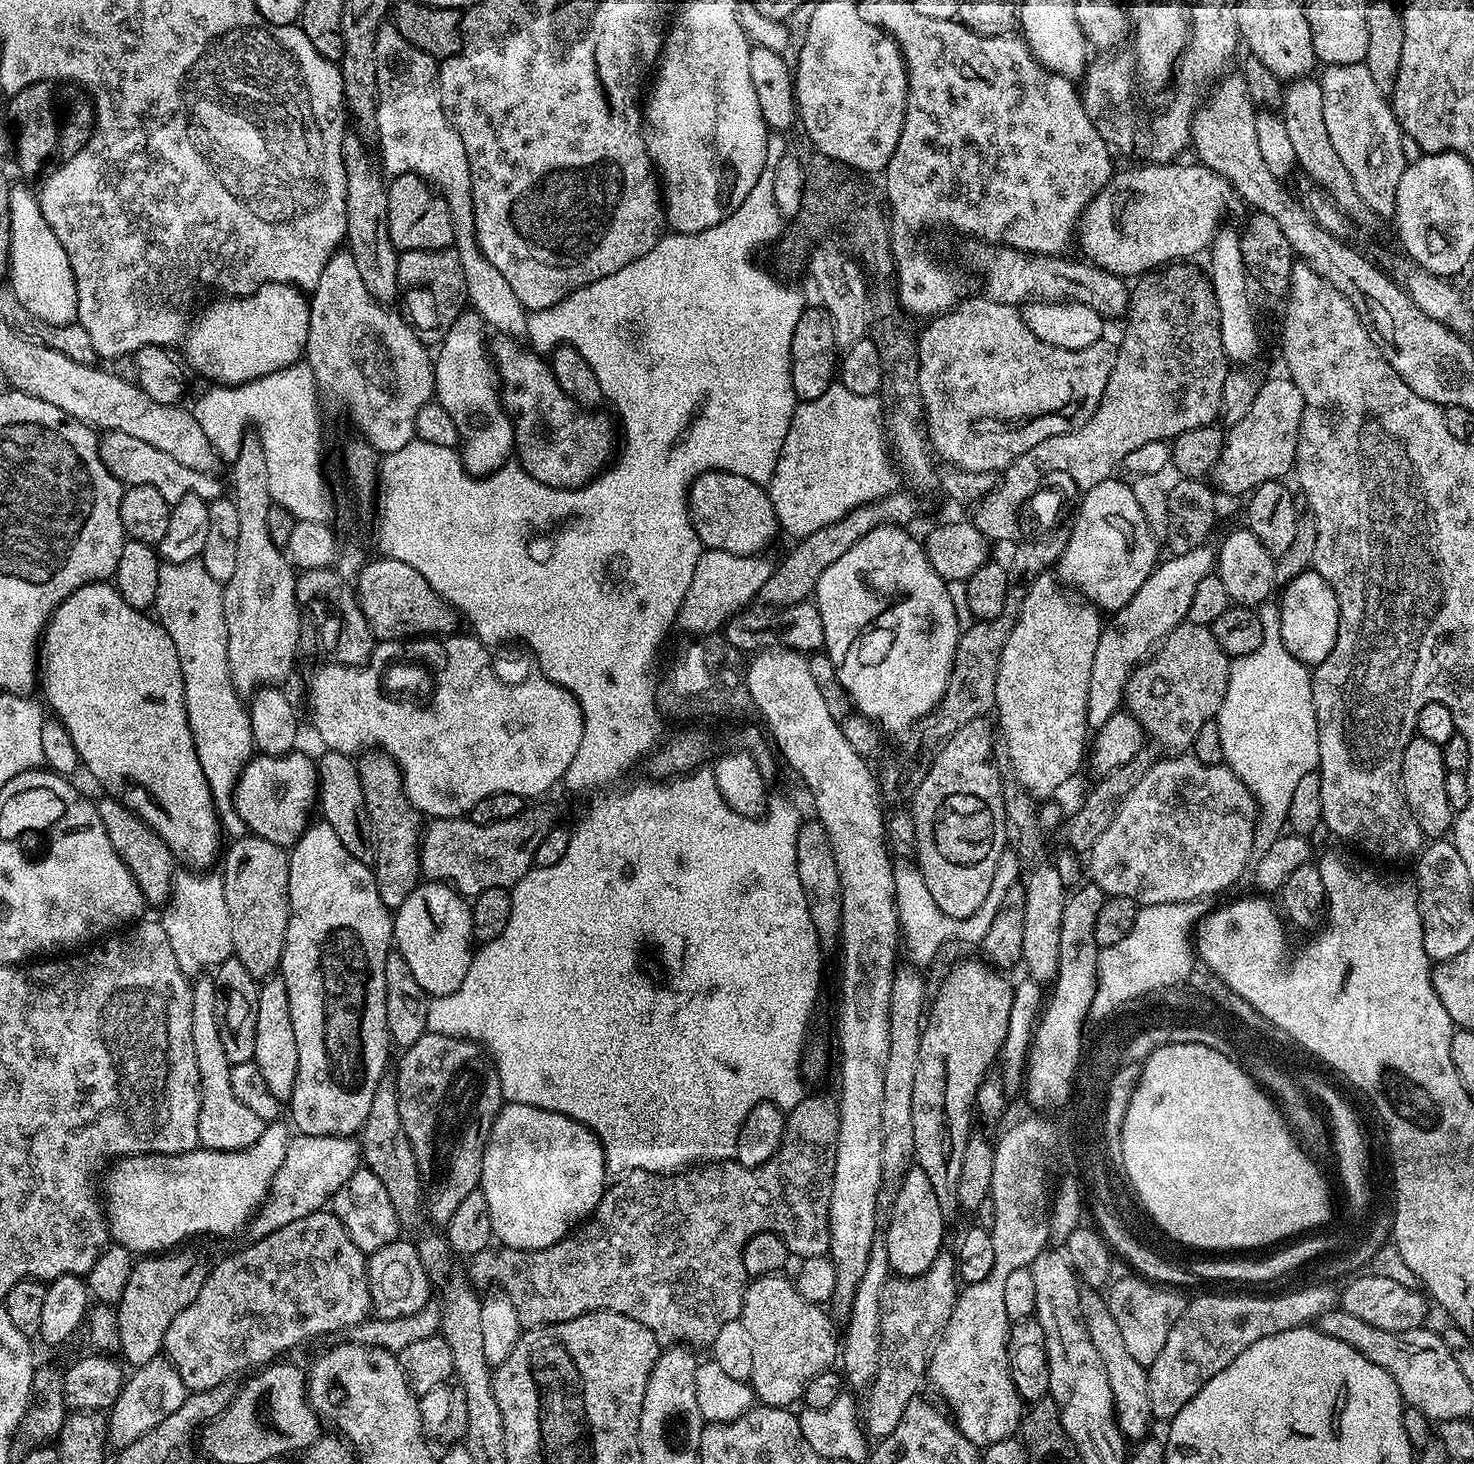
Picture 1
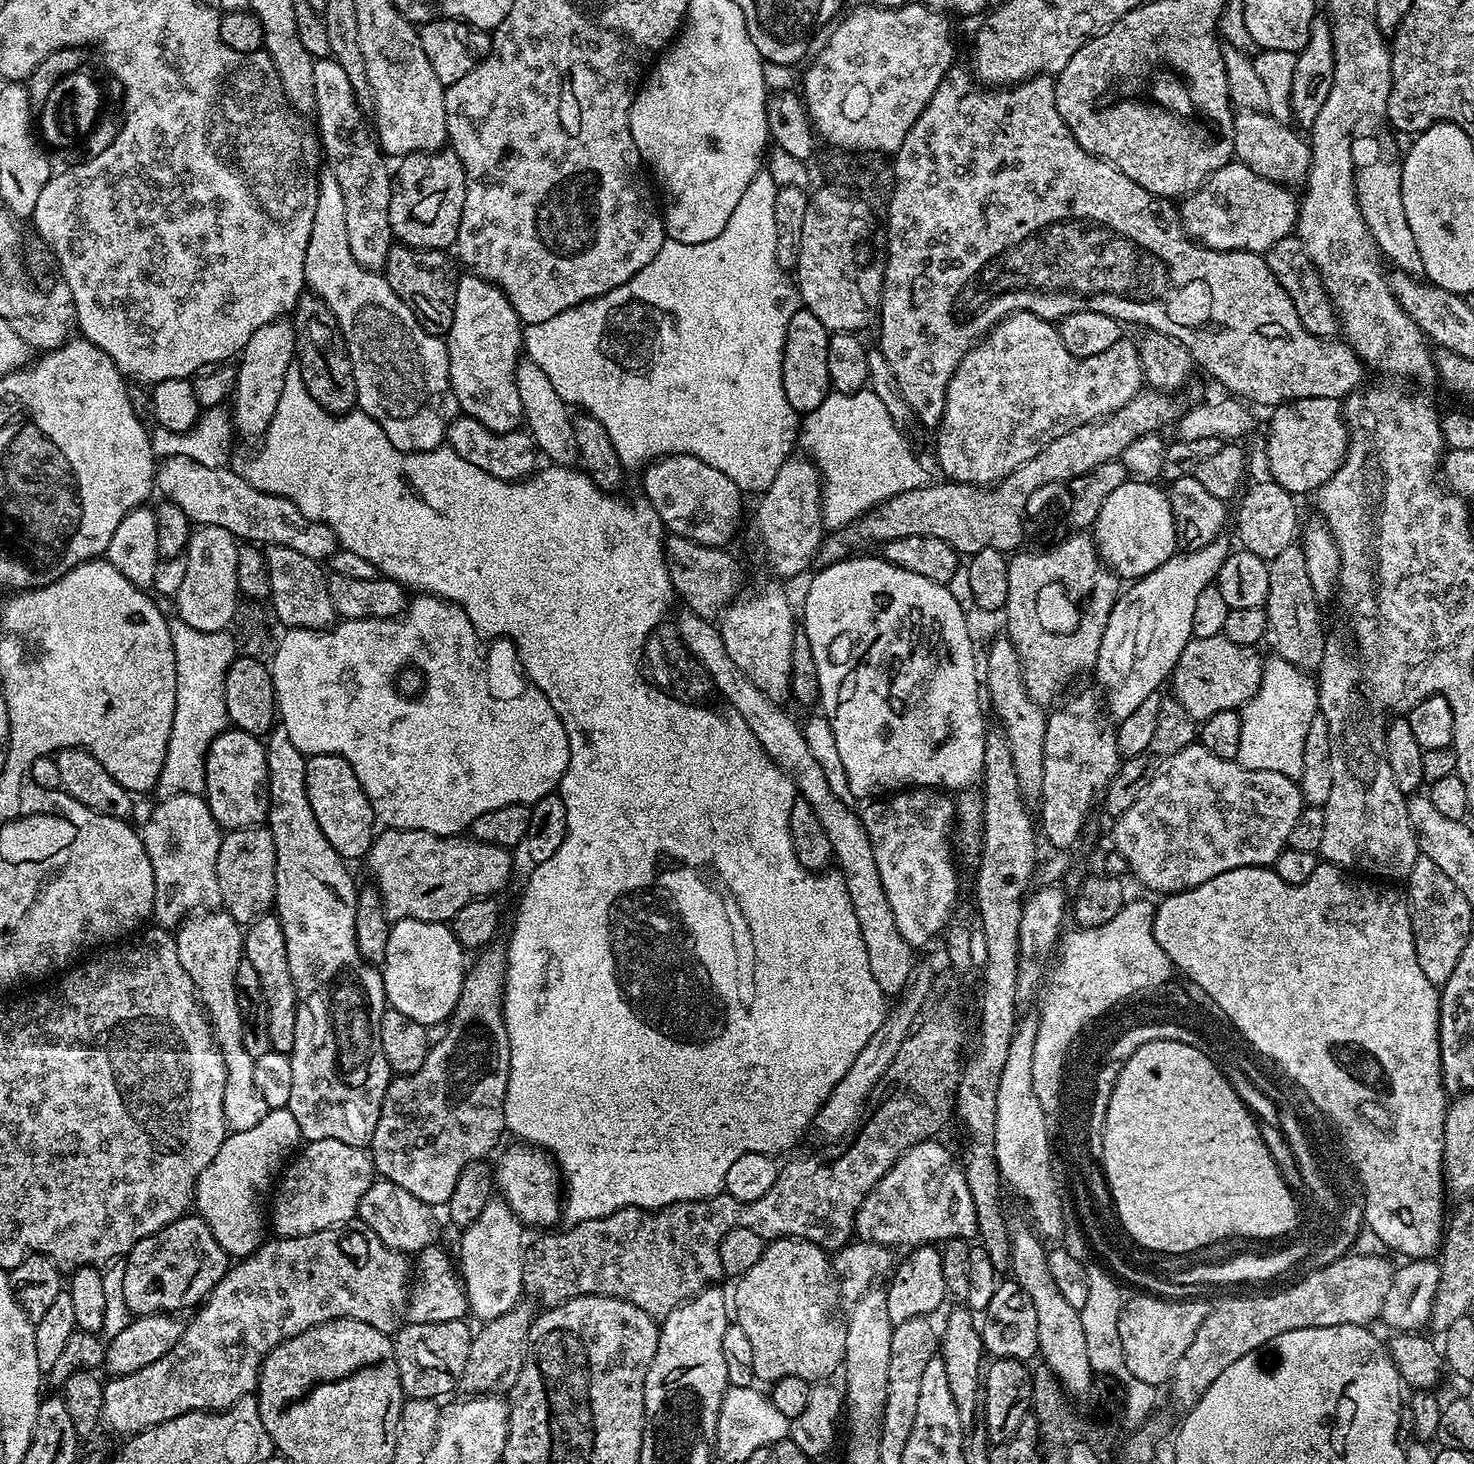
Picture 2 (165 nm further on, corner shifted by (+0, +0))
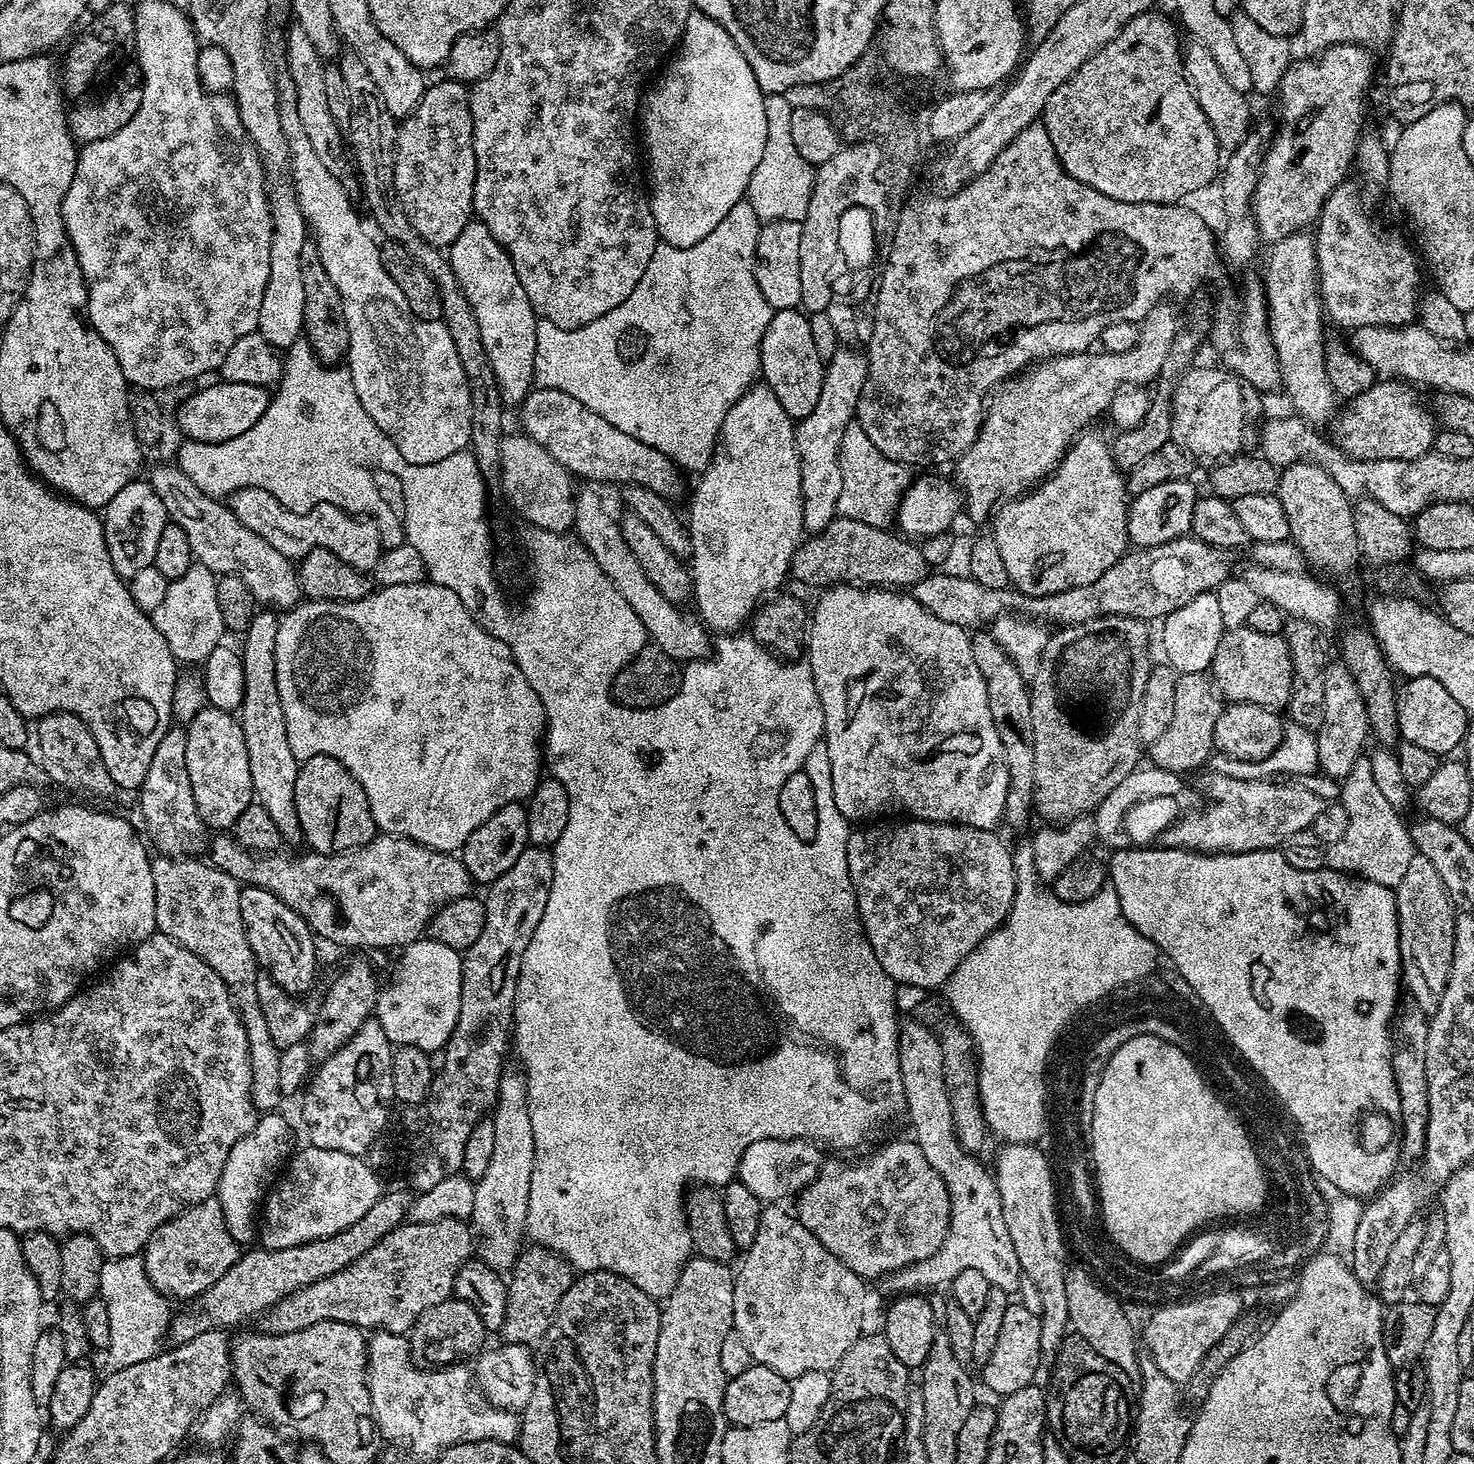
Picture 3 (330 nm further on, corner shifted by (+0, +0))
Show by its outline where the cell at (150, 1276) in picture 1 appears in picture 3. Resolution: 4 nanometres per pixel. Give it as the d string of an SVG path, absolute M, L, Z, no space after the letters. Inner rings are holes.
M213 1198L195 1204L193 1208L185 1208L174 1218L170 1218L154 1234L150 1234L148 1245L144 1248L146 1276L164 1297L173 1301L188 1302L201 1296L202 1293L242 1255L241 1245L236 1243L226 1226L226 1214L222 1212L220 1201Z

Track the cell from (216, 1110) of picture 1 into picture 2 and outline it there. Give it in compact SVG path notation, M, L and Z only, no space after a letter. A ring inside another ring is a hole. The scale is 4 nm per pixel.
M204 910L193 914L174 932L178 959L182 962L190 982L194 982L200 1004L208 1014L216 1044L220 1047L222 1062L226 1062L226 1094L222 1094L224 1117L232 1132L254 1130L269 1108L266 1098L254 1086L254 1058L243 1041L242 1010L238 1008L236 975L244 955L244 932L226 910Z

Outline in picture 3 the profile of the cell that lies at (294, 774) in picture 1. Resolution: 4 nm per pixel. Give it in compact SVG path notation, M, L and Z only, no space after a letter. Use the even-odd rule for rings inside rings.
M206 706L194 714L186 726L186 774L190 774L190 790L194 790L194 806L198 806L198 814L209 829L230 830L238 822L242 810L254 803L246 738L242 738L239 719L233 713Z

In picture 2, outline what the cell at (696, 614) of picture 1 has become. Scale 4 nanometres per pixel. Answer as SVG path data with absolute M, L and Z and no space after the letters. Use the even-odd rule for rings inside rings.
M793 454L786 462L782 462L782 470L770 482L768 491L759 497L760 505L756 508L756 540L764 551L764 560L768 568L773 572L773 577L796 576L804 572L808 567L813 567L816 559L816 551L826 535L822 510L820 509L820 497L822 495L822 481L820 472L816 469L811 459L804 454Z

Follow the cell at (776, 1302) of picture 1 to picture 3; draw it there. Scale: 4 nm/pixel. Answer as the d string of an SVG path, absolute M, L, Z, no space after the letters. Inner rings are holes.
M768 1206L761 1211L758 1234L754 1234L754 1242L743 1253L744 1261L740 1264L740 1272L738 1268L734 1276L732 1326L738 1334L742 1334L742 1342L746 1342L746 1350L750 1350L753 1361L762 1366L770 1366L770 1370L774 1370L778 1374L791 1378L798 1374L806 1374L806 1370L822 1370L831 1373L832 1369L838 1366L838 1362L842 1362L846 1350L850 1350L850 1346L854 1346L854 1342L858 1342L865 1331L864 1287L866 1287L866 1281L863 1276L854 1274L854 1270L846 1267L841 1260L834 1258L834 1254L830 1254L830 1250L826 1250L826 1246L822 1246L822 1242L818 1242L818 1238L814 1238L814 1234L810 1230L806 1230L803 1222L791 1211L783 1212L780 1208L783 1207Z

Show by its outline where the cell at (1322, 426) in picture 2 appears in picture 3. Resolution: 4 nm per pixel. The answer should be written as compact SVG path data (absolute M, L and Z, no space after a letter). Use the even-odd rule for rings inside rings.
M1384 378L1373 384L1369 392L1358 394L1347 401L1343 405L1345 408L1339 409L1338 419L1331 425L1331 428L1333 427L1331 435L1334 437L1336 447L1351 460L1413 460L1433 451L1432 443L1438 431L1438 424L1429 405L1427 408L1415 391L1419 392L1411 383L1399 378Z

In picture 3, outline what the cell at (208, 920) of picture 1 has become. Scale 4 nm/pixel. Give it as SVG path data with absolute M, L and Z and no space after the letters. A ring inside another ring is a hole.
M173 726L158 742L150 770L146 770L144 783L138 789L140 812L144 815L143 831L148 831L147 839L152 839L151 847L157 853L177 858L188 858L205 847L206 825L194 806L194 790L190 790L190 774L186 774L186 731L183 727Z

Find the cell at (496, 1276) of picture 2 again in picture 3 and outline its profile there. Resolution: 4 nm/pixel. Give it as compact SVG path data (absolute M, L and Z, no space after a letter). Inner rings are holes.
M505 1071L500 1079L496 1106L490 1113L494 1122L494 1150L486 1174L475 1181L474 1210L470 1217L478 1241L479 1259L497 1270L511 1269L525 1243L530 1178L534 1170L534 1130L530 1126L528 1081L524 1079L523 1071L515 1071Z

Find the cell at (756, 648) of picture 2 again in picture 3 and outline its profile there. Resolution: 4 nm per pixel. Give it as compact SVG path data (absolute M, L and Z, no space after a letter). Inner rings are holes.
M757 383L742 398L738 398L734 406L730 406L720 427L720 439L714 455L712 465L701 474L692 492L688 516L686 512L686 527L692 547L691 599L696 600L695 611L699 619L713 633L732 634L743 620L745 623L751 617L757 604L775 593L784 579L789 579L792 559L806 536L794 421L788 417L786 410L782 410L782 402L774 398L767 384Z

